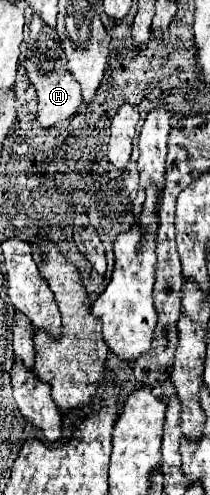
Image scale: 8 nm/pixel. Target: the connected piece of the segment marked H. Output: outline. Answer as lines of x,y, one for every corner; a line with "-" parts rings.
32,17
26,43
28,43
28,49
26,49
24,65
26,65
30,83
34,85
36,93
38,93
38,123
42,127
52,127
60,121
70,119
74,115
74,111
80,107
80,103
82,103
80,85
74,81
74,77
66,69
64,49
60,47
56,31
52,27
44,27
42,19

